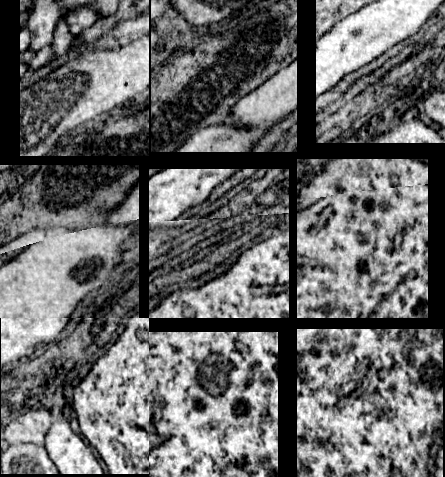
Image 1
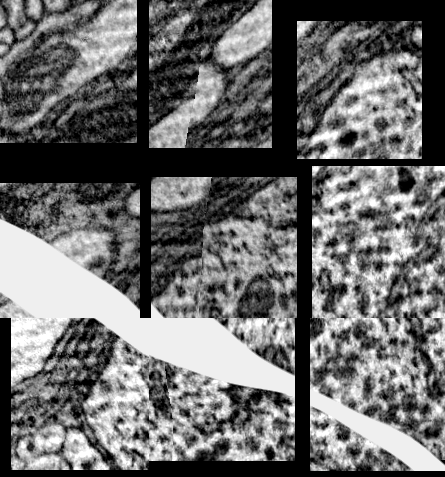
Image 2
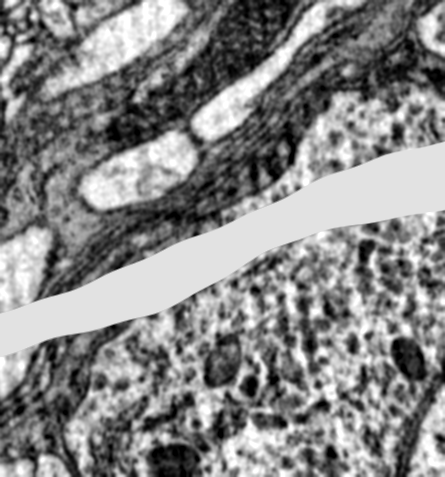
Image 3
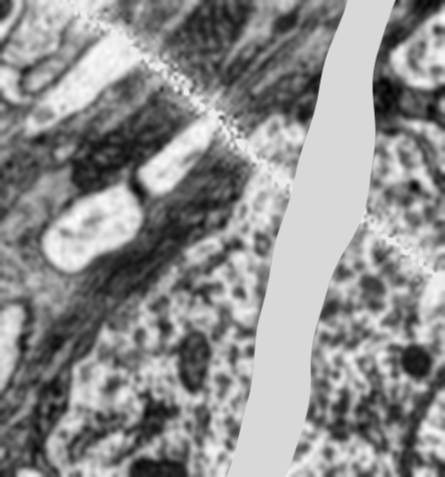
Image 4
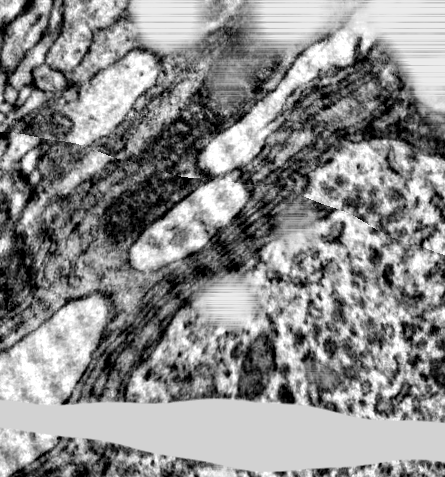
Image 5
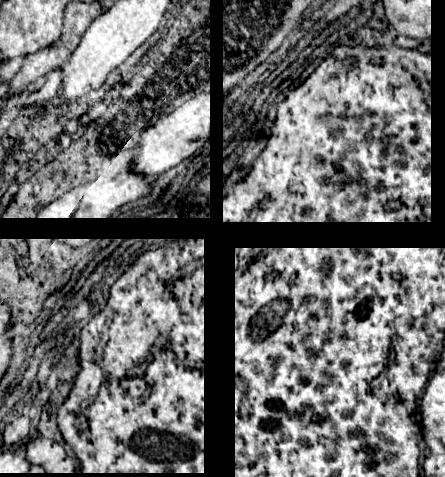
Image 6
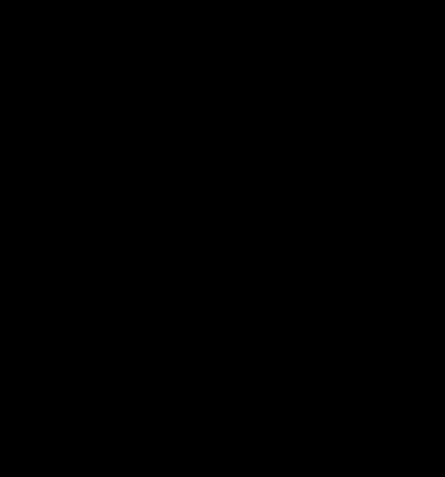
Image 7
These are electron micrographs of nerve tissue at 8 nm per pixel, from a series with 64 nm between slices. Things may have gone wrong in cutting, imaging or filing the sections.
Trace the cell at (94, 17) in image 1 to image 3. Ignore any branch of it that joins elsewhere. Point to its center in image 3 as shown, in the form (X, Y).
(56, 13)

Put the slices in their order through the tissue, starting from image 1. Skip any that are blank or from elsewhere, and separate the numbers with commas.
1, 2, 5, 3, 4, 6

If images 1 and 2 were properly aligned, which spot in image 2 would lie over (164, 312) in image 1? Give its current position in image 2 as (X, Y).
(189, 286)

